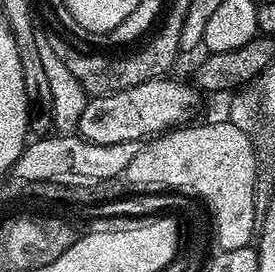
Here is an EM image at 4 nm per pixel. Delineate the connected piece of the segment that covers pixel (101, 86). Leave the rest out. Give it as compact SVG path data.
M172 21L172 25L161 24L158 31L160 33L153 32L147 38L147 41L149 40L148 46L145 49L138 50L133 57L103 57L100 51L75 49L68 40L55 31L49 32L48 37L52 50L55 50L58 58L66 63L67 70L74 75L75 79L78 79L86 93L92 97L107 97L109 93L117 93L123 89L134 87L138 83L151 81L153 77L165 76L160 69L167 74L168 71L164 68L164 65L167 65L171 70L177 64L176 56L181 56L182 53L180 48L180 36L182 35L180 21Z

